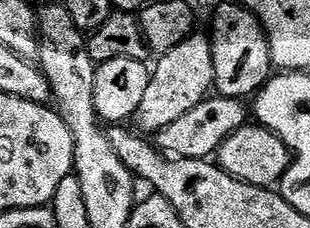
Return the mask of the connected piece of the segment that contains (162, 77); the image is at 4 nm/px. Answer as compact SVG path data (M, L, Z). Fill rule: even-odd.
M194 31L193 35L175 46L175 50L167 50L167 54L157 56L155 62L157 65L152 65L147 91L143 94L143 102L139 102L135 117L136 127L145 134L162 132L171 126L171 122L195 110L199 102L209 99L214 91L215 58L212 57L211 42L204 31Z

